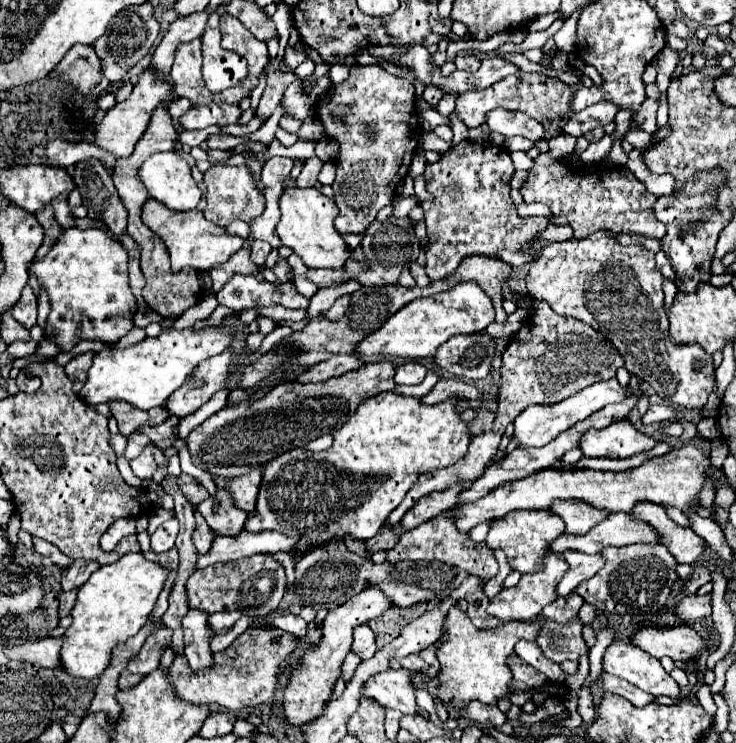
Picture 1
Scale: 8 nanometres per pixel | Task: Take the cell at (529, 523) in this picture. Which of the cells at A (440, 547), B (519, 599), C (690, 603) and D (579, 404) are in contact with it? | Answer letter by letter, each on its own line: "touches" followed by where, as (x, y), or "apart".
A: touches (487, 546)
B: touches (544, 565)
C: apart
D: apart

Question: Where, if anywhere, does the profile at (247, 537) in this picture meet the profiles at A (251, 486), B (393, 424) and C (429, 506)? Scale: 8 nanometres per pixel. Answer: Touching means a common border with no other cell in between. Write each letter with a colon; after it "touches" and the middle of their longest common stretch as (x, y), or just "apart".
A: apart
B: touches (276, 530)
C: apart

